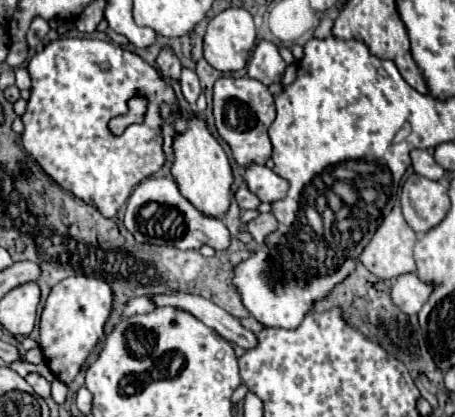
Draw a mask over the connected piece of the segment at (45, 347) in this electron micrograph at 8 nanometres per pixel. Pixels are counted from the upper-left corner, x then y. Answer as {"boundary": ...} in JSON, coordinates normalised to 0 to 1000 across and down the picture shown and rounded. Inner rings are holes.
{"boundary":[[[154,662],[114,686],[88,758],[88,835],[114,897],[154,921],[185,878],[198,844],[229,801],[229,777],[246,753],[246,691],[215,667]]]}

